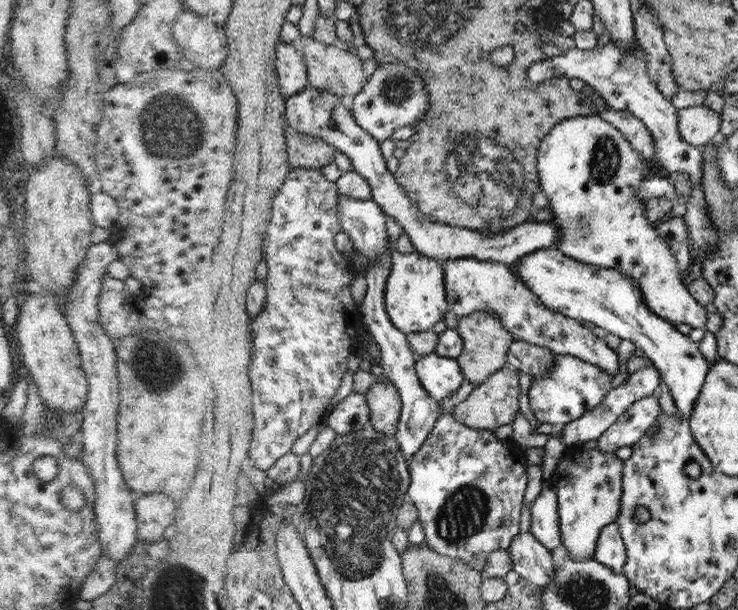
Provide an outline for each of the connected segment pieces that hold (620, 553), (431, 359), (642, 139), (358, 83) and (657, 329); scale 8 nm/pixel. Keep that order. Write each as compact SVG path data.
M617 522L604 527L604 536L599 536L594 559L605 564L614 573L623 573L627 562L627 549Z
M432 353L419 358L418 374L423 385L436 400L446 400L454 394L465 379L459 361Z
M604 109L600 114L604 120L610 121L619 129L624 136L645 159L652 162L656 154L655 145L651 132L646 125L627 110Z
M315 36L300 38L297 43L305 52L308 63L310 87L336 94L340 97L348 95L360 95L367 88L368 70L366 62L343 45L328 44L322 40L316 40Z
M555 246L521 256L516 262L516 274L548 308L579 321L591 321L595 324L596 330L602 334L616 334L621 339L632 340L637 348L643 350L644 355L651 360L663 381L668 385L679 416L689 417L695 408L695 403L698 402L700 390L703 390L704 378L708 374L708 361L700 354L698 346L688 336L680 334L675 328L676 324L660 316L647 304L638 280L627 276L627 273L620 272L618 268L602 268L594 264L584 264L583 261L572 260Z

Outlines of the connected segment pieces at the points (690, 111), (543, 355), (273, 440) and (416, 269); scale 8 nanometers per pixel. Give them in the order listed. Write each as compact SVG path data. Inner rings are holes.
M704 105L680 108L678 111L679 132L688 144L702 148L719 138L722 120L720 113Z
M515 340L507 352L506 366L525 372L532 379L537 379L550 372L550 366L558 356L549 348Z
M294 168L275 198L274 218L264 247L269 267L267 301L264 312L251 325L254 333L251 379L257 427L250 457L252 464L262 471L269 472L283 456L292 453L299 438L327 420L328 408L351 370L350 357L354 349L362 348L365 315L352 296L352 284L360 274L360 268L355 260L340 252L337 244L337 238L343 232L340 207L339 184L328 180L317 168Z
M395 250L393 256L394 264L386 295L388 314L394 324L407 335L430 330L438 322L444 321L451 310L444 264L420 251L404 254Z

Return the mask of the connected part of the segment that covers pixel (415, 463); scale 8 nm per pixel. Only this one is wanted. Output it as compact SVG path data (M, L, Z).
M452 413L442 415L432 436L410 463L412 484L409 500L420 509L426 541L446 557L464 561L471 569L481 571L487 566L491 552L507 550L519 534L520 508L526 490L524 452L513 440L498 440L495 432L480 430L455 419Z

